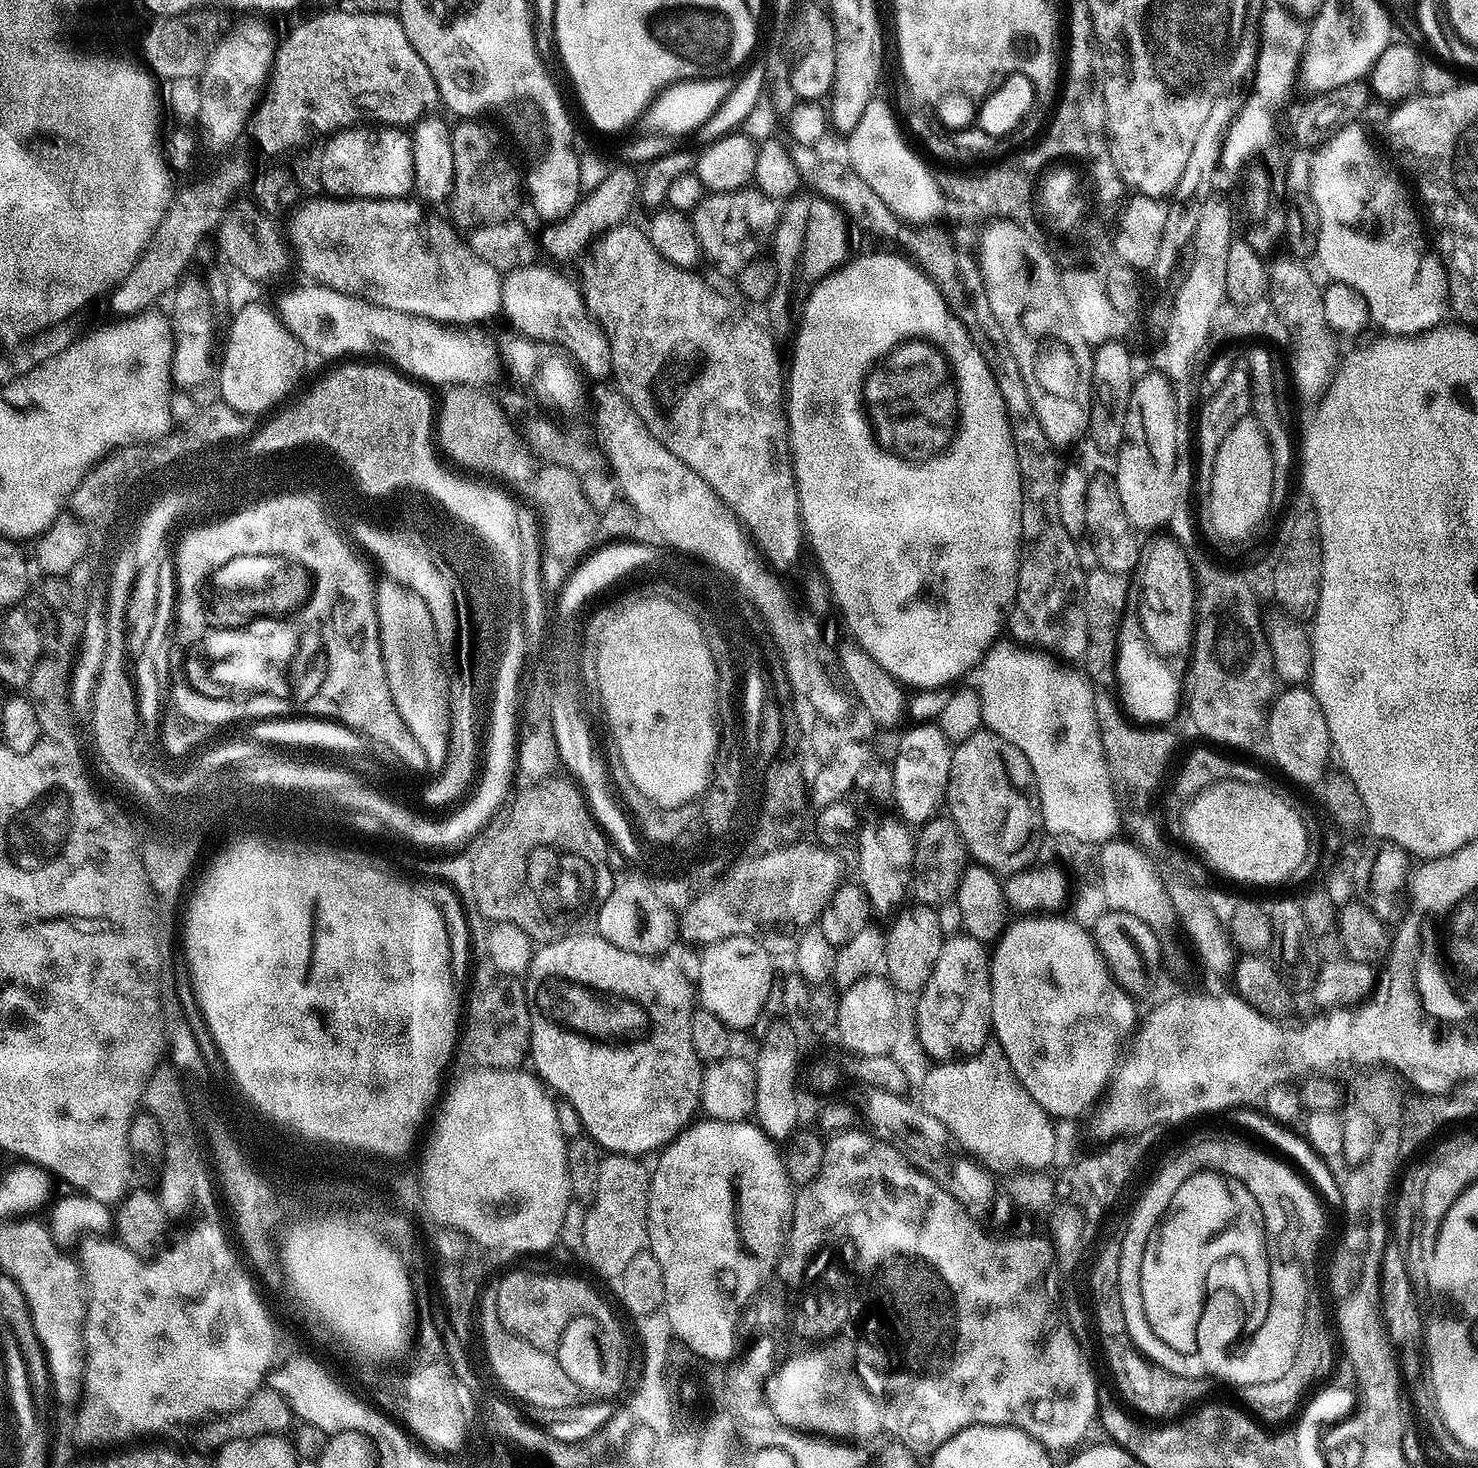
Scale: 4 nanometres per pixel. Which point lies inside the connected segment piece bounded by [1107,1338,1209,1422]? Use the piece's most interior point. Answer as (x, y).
(1154, 1391)

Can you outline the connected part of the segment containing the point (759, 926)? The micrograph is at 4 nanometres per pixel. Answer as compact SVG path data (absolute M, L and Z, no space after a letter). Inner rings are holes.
M819 842L804 843L787 844L774 850L773 856L764 857L764 860L740 863L731 875L716 884L716 888L693 902L684 921L678 924L679 939L688 944L707 946L731 936L745 936L762 942L762 946L766 946L766 950L772 953L773 957L780 958L787 952L788 955L795 953L804 931L819 921L830 898L842 883L840 860L836 857L839 855Z

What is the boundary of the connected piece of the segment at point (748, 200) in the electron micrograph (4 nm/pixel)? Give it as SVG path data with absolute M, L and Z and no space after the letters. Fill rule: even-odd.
M755 186L733 192L714 192L690 213L694 234L698 234L700 251L724 276L735 278L747 264L753 263L764 247L773 243L780 224L782 208L777 201L762 194Z

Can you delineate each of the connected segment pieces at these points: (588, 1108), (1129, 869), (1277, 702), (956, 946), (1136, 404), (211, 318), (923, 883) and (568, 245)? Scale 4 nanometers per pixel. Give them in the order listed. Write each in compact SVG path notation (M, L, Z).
M599 934L584 935L567 936L549 944L539 945L532 953L532 961L528 967L526 979L523 981L530 1010L530 1038L532 1039L530 1064L532 1060L531 1067L535 1075L557 1097L560 1095L559 1099L563 1103L574 1106L574 1110L578 1110L578 1118L582 1118L584 1132L591 1136L605 1153L640 1158L645 1155L643 1152L655 1153L657 1150L664 1149L679 1132L693 1123L694 1117L701 1111L700 1095L706 1068L695 1053L694 1039L691 1034L692 1016L698 1009L698 996L694 991L693 981L691 984L687 974L674 961L667 960L669 958L667 955L643 956L637 952L622 950L606 942L606 938L602 938Z
M1110 839L1098 848L1100 852L1098 869L1104 873L1108 899L1112 904L1116 904L1114 911L1134 914L1155 930L1163 930L1162 928L1168 928L1172 923L1176 924L1178 920L1176 910L1170 902L1170 894L1166 894L1165 877L1160 875L1157 861L1131 839L1120 839Z
M1288 686L1275 693L1268 710L1266 737L1276 764L1292 780L1300 784L1319 785L1329 771L1328 756L1333 755L1332 739L1326 726L1326 714L1318 706L1311 687Z
M967 934L947 937L930 982L915 1000L916 1036L930 1061L959 1061L982 1051L992 1032L992 965L985 941Z
M1151 371L1145 376L1143 373L1132 385L1124 442L1120 445L1120 451L1115 457L1117 460L1116 468L1114 467L1118 494L1122 498L1122 506L1126 506L1126 518L1132 523L1133 529L1139 530L1141 533L1148 532L1144 534L1152 534L1168 526L1171 522L1171 515L1178 507L1178 501L1176 501L1176 455L1180 452L1180 408L1176 405L1177 389L1163 372Z
M181 279L171 293L172 312L170 311L170 323L172 325L172 361L170 367L170 380L173 385L180 387L179 391L184 394L192 394L195 388L200 388L208 379L214 376L214 357L218 352L218 340L216 344L216 327L218 321L211 306L210 291L205 281Z
M944 814L932 817L921 825L916 836L913 880L910 885L913 899L917 903L935 908L951 903L955 899L969 860L965 840L952 818Z
M613 167L598 186L589 192L584 192L572 213L563 217L559 223L552 222L545 227L548 229L538 236L538 244L543 255L545 252L552 260L578 259L579 261L605 232L609 232L612 228L619 228L627 221L624 219L627 218L632 203L634 205L637 203L640 182L637 173L632 173L635 171L631 167L619 167Z

